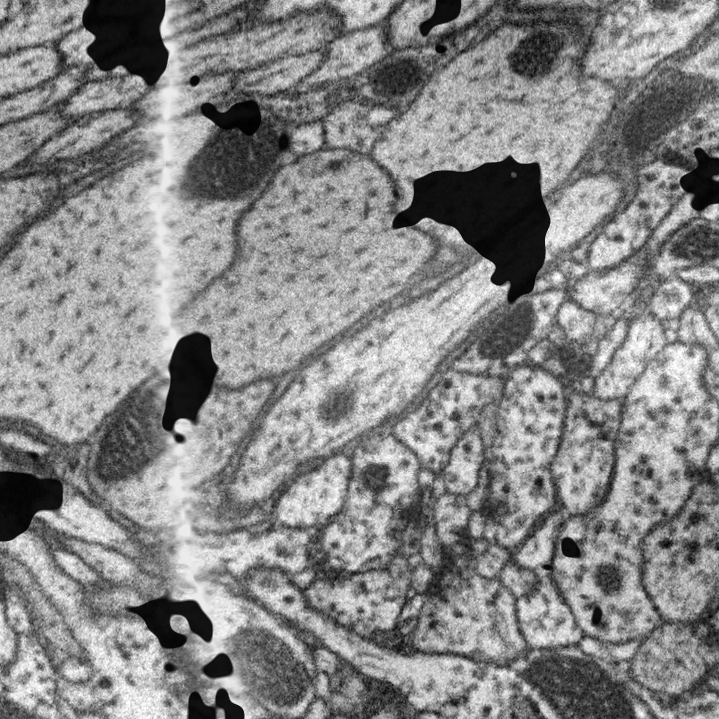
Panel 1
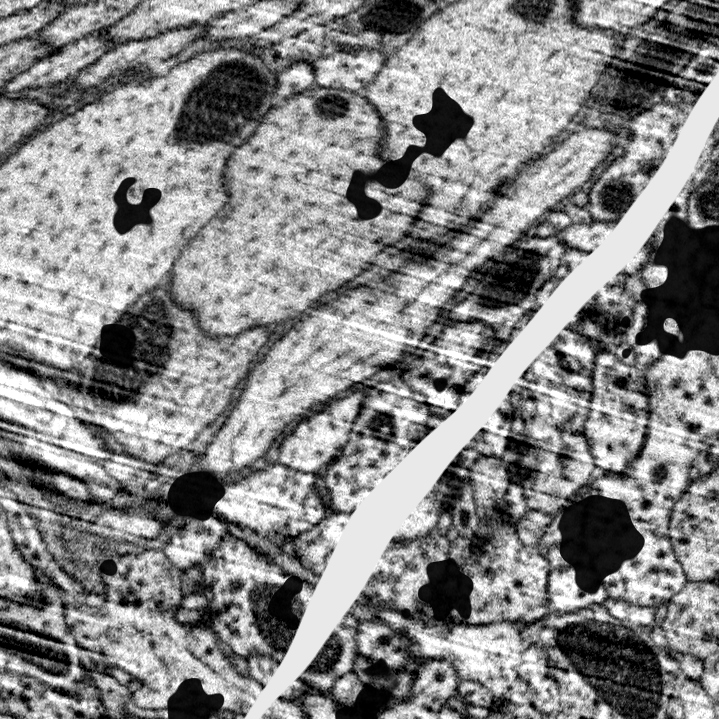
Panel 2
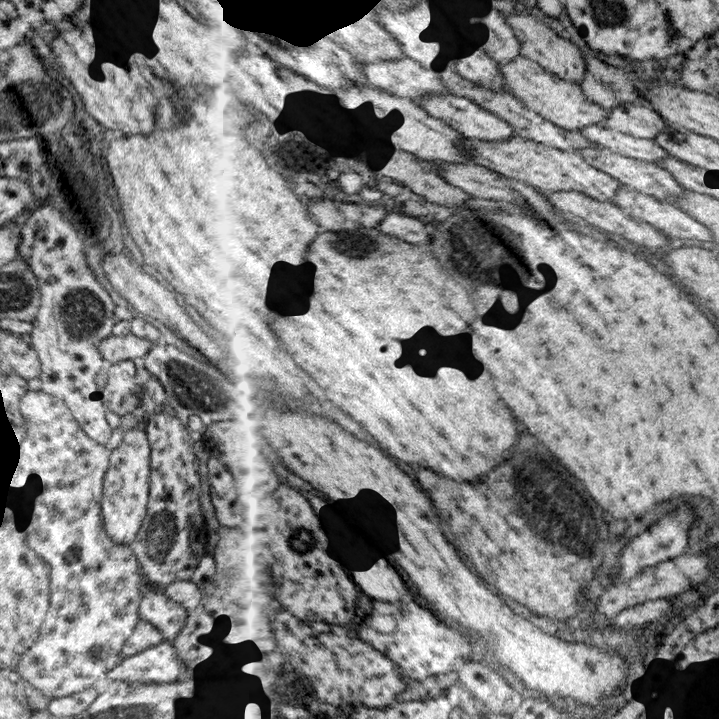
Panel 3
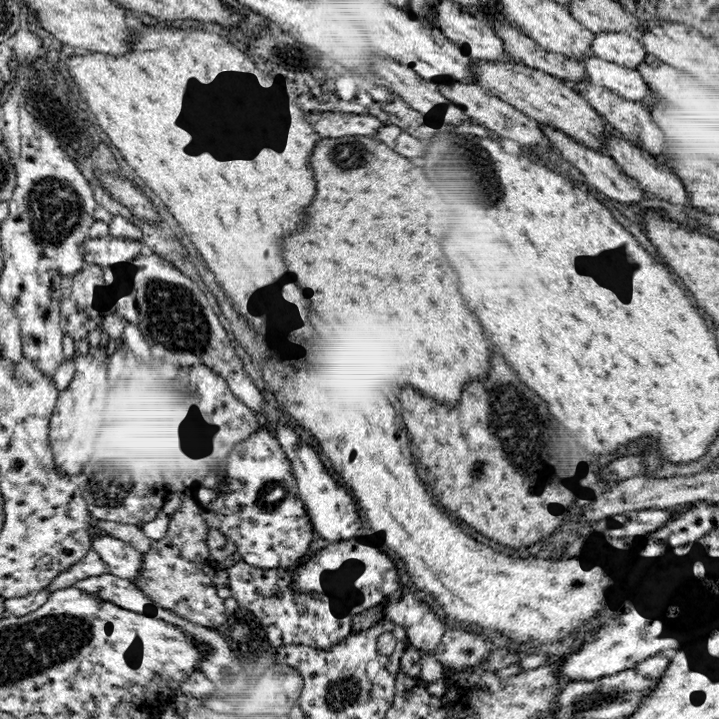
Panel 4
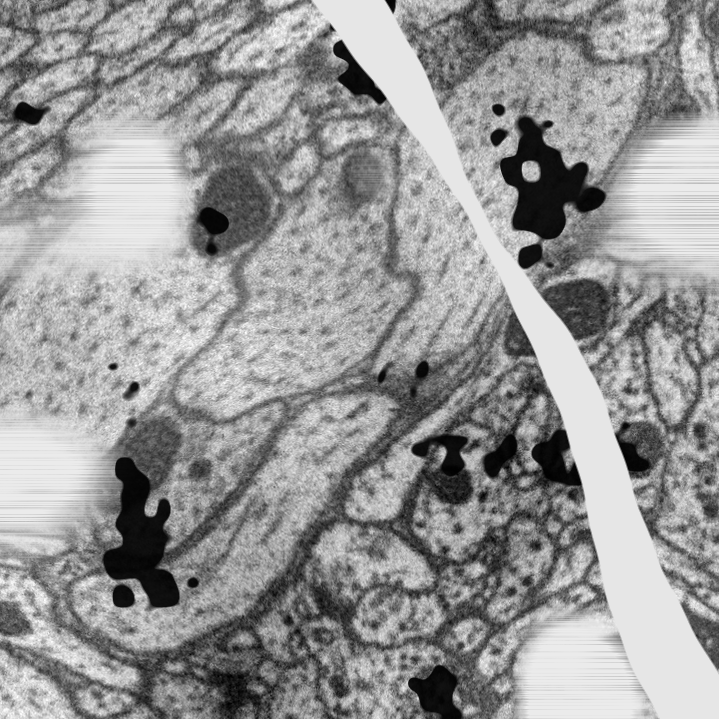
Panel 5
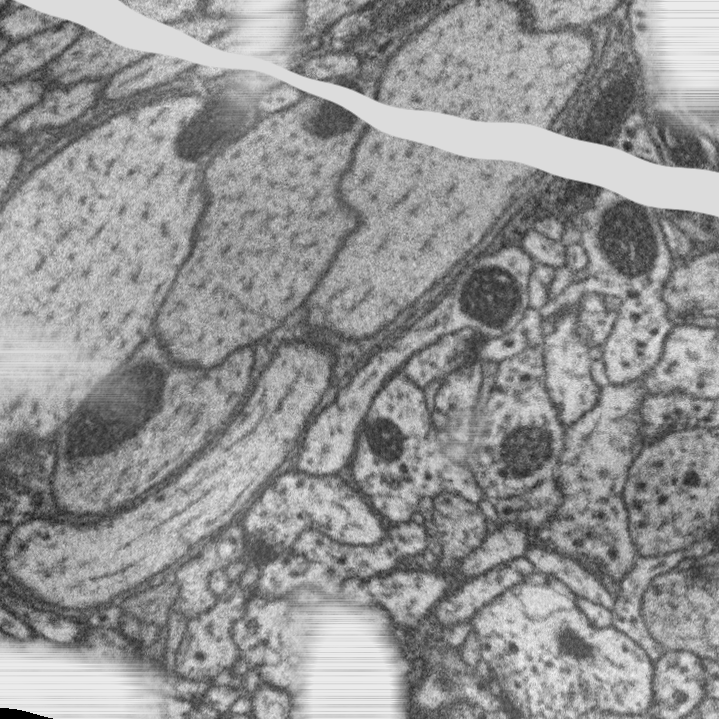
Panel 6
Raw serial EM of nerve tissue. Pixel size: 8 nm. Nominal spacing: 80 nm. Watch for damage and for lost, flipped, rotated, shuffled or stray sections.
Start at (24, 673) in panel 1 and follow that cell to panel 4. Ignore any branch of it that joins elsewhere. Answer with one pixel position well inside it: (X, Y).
(615, 698)

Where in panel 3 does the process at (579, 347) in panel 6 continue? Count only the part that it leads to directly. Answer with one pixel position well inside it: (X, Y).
(126, 480)

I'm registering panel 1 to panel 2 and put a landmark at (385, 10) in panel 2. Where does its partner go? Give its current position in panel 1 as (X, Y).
(387, 73)

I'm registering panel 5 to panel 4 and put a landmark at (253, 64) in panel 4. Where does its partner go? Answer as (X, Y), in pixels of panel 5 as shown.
(495, 47)

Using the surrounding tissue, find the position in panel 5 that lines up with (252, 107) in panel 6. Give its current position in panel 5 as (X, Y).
(262, 198)

